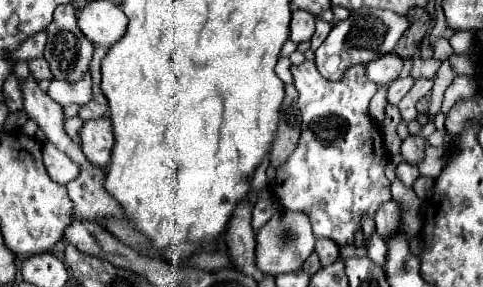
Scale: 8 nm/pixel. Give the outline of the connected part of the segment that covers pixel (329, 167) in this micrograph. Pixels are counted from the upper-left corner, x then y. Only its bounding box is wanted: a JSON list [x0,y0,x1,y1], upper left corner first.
[277,60,391,246]

